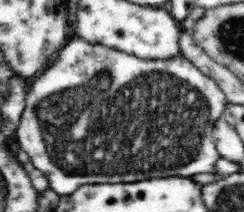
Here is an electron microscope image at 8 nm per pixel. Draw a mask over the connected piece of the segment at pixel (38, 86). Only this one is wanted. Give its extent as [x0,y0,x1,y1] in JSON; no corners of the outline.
[17,38,228,196]

